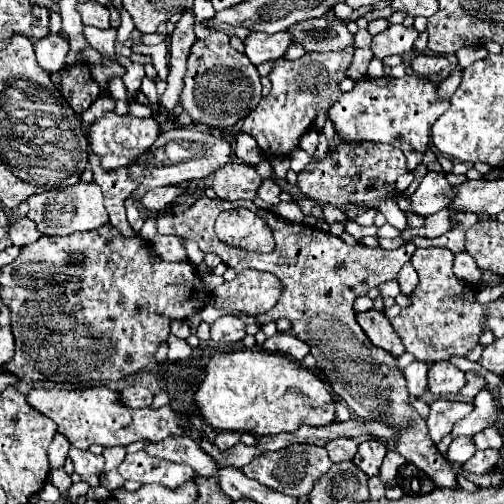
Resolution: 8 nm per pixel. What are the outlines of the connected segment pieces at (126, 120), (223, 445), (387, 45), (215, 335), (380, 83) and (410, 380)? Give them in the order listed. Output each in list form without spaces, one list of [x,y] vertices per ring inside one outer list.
[[[107,111],[89,127],[89,139],[91,139],[93,151],[99,155],[101,165],[107,171],[129,165],[133,159],[137,159],[145,149],[149,149],[155,143],[159,133],[161,133],[161,127],[153,117],[141,119],[135,115],[117,115],[115,111]]]
[[[219,433],[219,435],[215,437],[215,445],[217,445],[221,451],[225,451],[225,449],[237,445],[237,443],[241,441],[241,435],[243,435],[243,433]]]
[[[389,25],[385,31],[373,37],[373,53],[377,59],[385,59],[389,55],[403,55],[413,49],[413,43],[417,39],[417,31],[413,27],[405,25]]]
[[[221,315],[211,323],[211,339],[221,343],[235,343],[245,337],[245,323],[237,315]]]
[[[411,75],[411,77],[403,77],[403,79],[365,79],[365,77],[361,77],[355,81],[357,81],[355,89],[345,93],[343,97],[339,97],[337,103],[327,113],[335,125],[337,135],[341,137],[343,143],[349,143],[349,145],[357,145],[357,143],[365,143],[365,141],[395,145],[407,157],[407,171],[415,171],[417,165],[421,165],[423,153],[429,145],[429,139],[431,139],[429,131],[431,131],[433,123],[439,119],[439,115],[447,111],[449,99],[441,99],[437,95],[439,85],[433,79],[419,77],[419,75]]]
[[[413,361],[411,365],[407,365],[403,369],[403,375],[407,379],[407,389],[411,393],[411,397],[419,397],[425,393],[427,389],[427,371],[429,365],[425,365],[423,361]]]

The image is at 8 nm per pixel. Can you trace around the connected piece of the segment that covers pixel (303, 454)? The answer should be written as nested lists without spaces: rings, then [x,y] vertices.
[[[295,443],[279,451],[267,451],[261,455],[255,455],[249,465],[243,467],[243,473],[249,475],[251,479],[257,479],[261,485],[279,491],[283,495],[291,497],[305,497],[313,489],[313,483],[329,471],[333,461],[329,459],[325,447],[319,445],[307,445],[307,443]]]

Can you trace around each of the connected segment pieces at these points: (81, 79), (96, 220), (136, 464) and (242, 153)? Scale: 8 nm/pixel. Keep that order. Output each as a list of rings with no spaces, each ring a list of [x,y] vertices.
[[[77,63],[69,69],[61,69],[53,73],[51,79],[67,103],[75,109],[75,113],[83,113],[101,93],[87,63]]]
[[[81,181],[71,187],[51,189],[41,195],[31,195],[27,199],[27,203],[29,203],[27,217],[37,223],[37,229],[41,231],[41,235],[71,235],[75,231],[97,229],[97,227],[103,227],[105,223],[109,223],[101,189],[95,183]]]
[[[147,451],[129,453],[117,471],[127,481],[159,483],[167,487],[179,487],[181,483],[195,477],[195,471],[189,465],[169,463],[169,461],[151,457]]]
[[[239,133],[235,137],[235,149],[233,149],[233,153],[235,153],[235,157],[241,163],[247,163],[247,165],[257,165],[263,159],[263,153],[261,153],[259,145],[247,133]]]

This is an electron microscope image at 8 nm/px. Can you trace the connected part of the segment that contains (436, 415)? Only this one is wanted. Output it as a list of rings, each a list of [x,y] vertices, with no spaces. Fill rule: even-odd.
[[[437,399],[431,403],[431,413],[427,417],[427,429],[431,441],[437,445],[445,435],[453,431],[453,425],[457,419],[463,419],[473,411],[471,403],[465,401],[449,401],[449,399]]]

